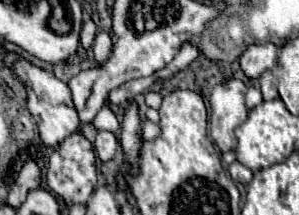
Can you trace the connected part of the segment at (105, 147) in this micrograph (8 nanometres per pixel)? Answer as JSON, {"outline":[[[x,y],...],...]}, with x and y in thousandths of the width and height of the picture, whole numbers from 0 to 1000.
{"outline":[[[338,605],[338,614],[324,623],[324,642],[318,642],[318,707],[324,707],[324,726],[331,726],[344,753],[371,744],[371,735],[385,726],[391,688],[398,688],[398,651],[391,651],[391,633],[385,633],[378,614]]]}

